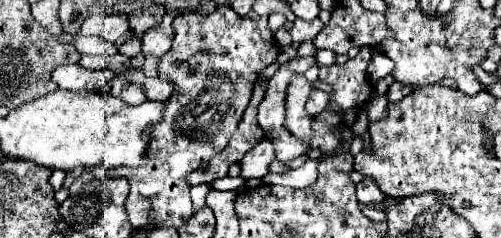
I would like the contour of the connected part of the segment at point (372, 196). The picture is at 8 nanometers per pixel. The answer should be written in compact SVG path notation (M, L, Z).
M363 178L357 184L357 196L359 196L359 202L381 202L381 200L385 200L385 194L381 194L381 190L377 190L377 184L373 184L371 178Z

